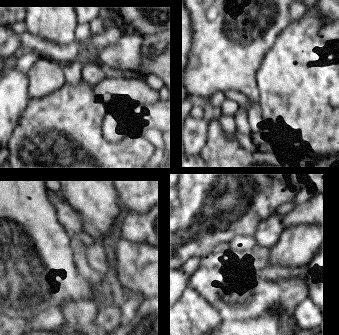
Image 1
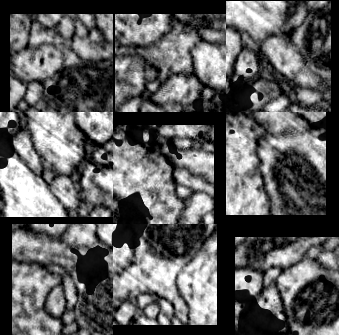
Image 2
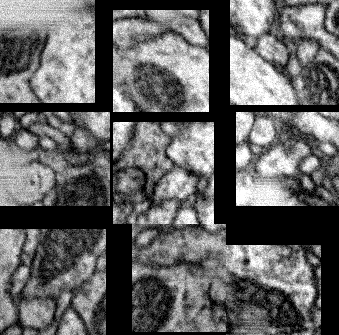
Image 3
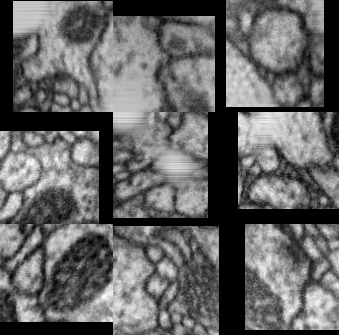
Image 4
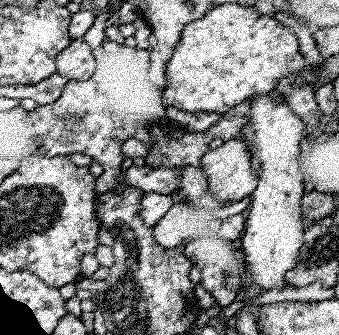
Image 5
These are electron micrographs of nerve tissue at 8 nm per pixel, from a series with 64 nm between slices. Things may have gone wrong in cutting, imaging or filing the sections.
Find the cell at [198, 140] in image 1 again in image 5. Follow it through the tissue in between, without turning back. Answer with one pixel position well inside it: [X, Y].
[81, 23]

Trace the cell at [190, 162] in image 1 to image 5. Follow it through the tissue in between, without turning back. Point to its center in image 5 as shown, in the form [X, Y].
[77, 62]

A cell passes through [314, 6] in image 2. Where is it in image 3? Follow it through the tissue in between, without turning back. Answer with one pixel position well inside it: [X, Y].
[308, 49]

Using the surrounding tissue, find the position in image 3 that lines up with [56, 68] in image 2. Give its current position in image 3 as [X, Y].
[50, 186]

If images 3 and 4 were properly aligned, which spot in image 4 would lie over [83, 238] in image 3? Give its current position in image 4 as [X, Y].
[57, 219]

